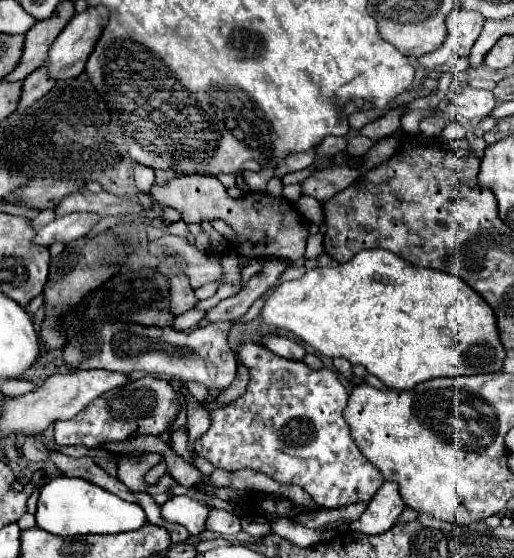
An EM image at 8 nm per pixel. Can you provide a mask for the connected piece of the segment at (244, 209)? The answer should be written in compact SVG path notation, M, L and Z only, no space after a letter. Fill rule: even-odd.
M176 177L166 185L152 185L150 191L160 205L168 205L182 213L182 221L196 223L200 225L202 221L214 221L222 219L228 223L236 235L236 251L238 255L250 255L254 259L266 259L266 257L278 257L278 251L302 251L306 247L306 237L308 231L300 221L300 215L296 213L294 205L288 203L284 197L274 199L268 197L266 193L254 193L250 191L248 195L242 195L240 199L230 199L224 185L214 177Z

